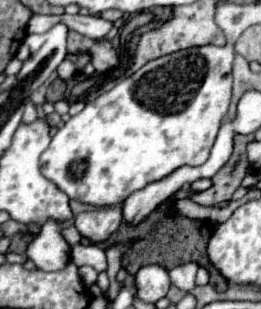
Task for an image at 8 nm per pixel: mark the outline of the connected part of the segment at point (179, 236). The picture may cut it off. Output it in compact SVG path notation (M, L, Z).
M168 199L166 203L162 203L158 209L154 209L140 225L130 225L130 223L122 223L120 229L104 243L100 243L102 249L108 249L112 245L124 245L128 241L132 241L130 249L122 255L122 269L126 269L130 275L134 275L140 267L144 265L162 265L164 269L174 269L176 265L182 265L182 263L190 263L190 261L196 261L198 265L202 265L208 273L210 273L210 285L216 289L216 291L224 291L226 289L226 279L218 273L218 269L208 261L208 255L206 255L206 245L208 245L208 239L212 235L212 225L210 221L194 221L194 219L188 219L188 217L182 217L178 213L172 213L172 201Z

